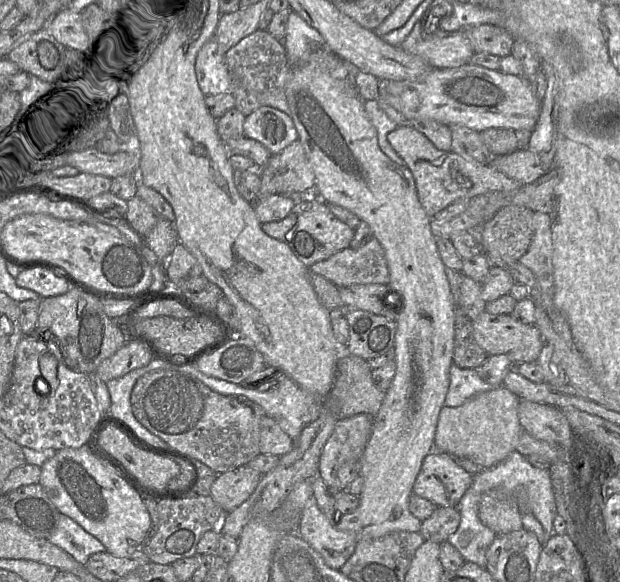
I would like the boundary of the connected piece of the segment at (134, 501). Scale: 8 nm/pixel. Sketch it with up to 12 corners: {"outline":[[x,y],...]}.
{"outline":[[92,447],[57,450],[39,483],[60,513],[126,557],[144,499]]}

